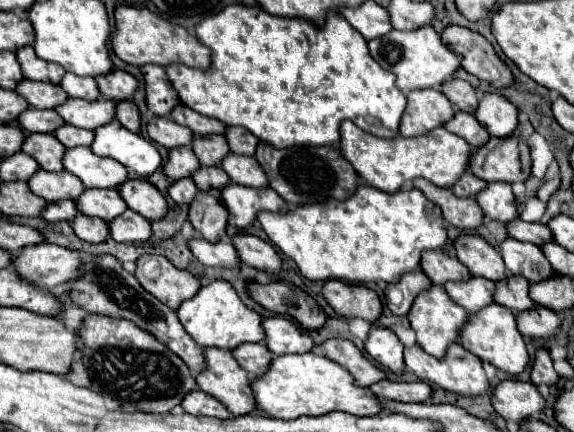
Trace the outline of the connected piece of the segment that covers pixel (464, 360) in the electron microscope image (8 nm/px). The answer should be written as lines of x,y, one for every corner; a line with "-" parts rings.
459,343
449,347
449,353
445,355
445,359
435,359
431,355
427,355
419,345
413,345
413,347
405,349
405,365
421,381
425,381
425,383
431,381
433,385
437,385
445,391
451,391
455,395
461,395
461,397
477,397
477,395
483,395
489,389
489,379
483,371
481,359
471,355
469,351
465,351

